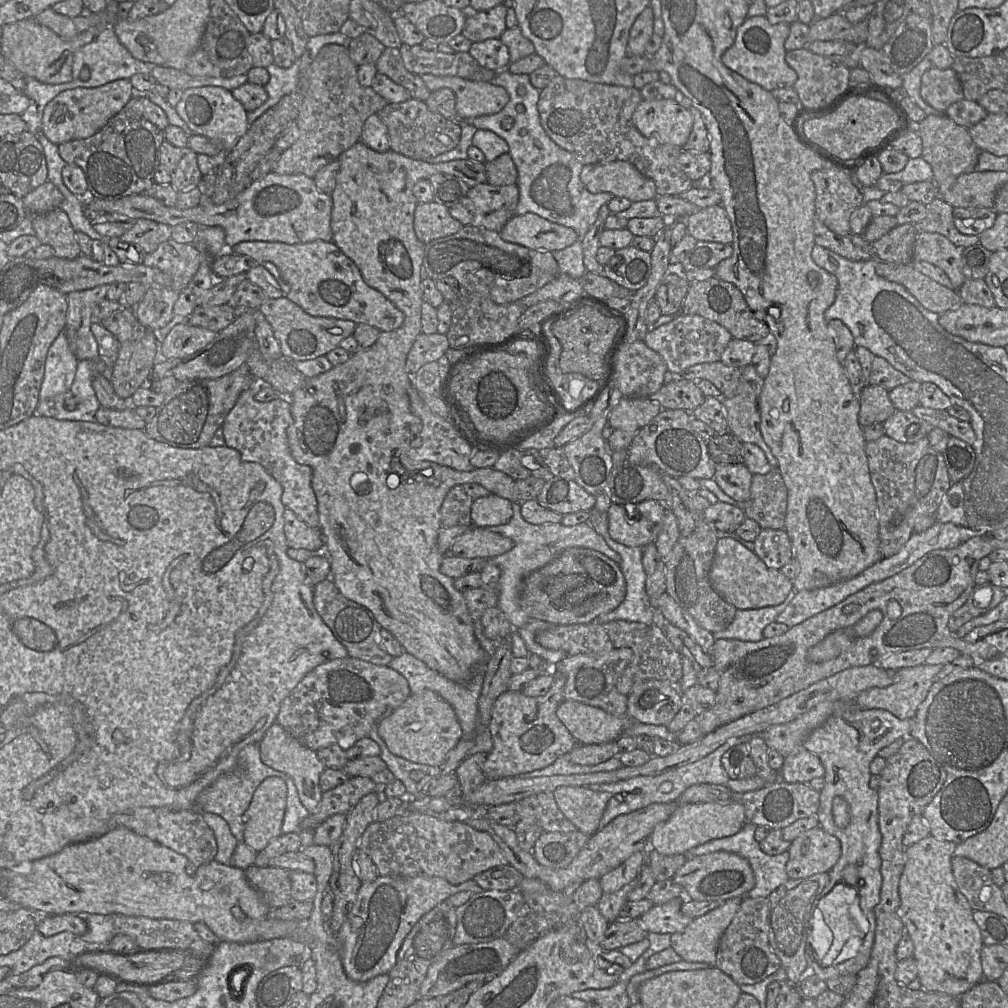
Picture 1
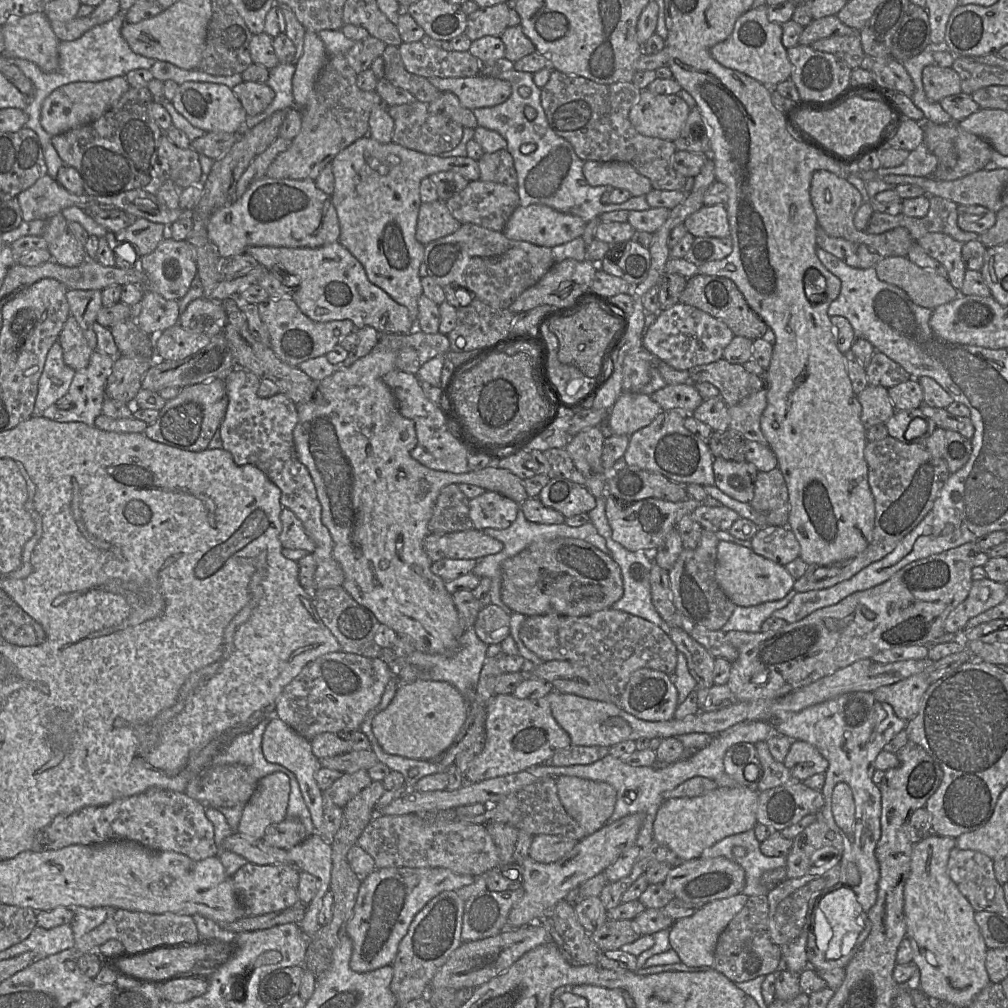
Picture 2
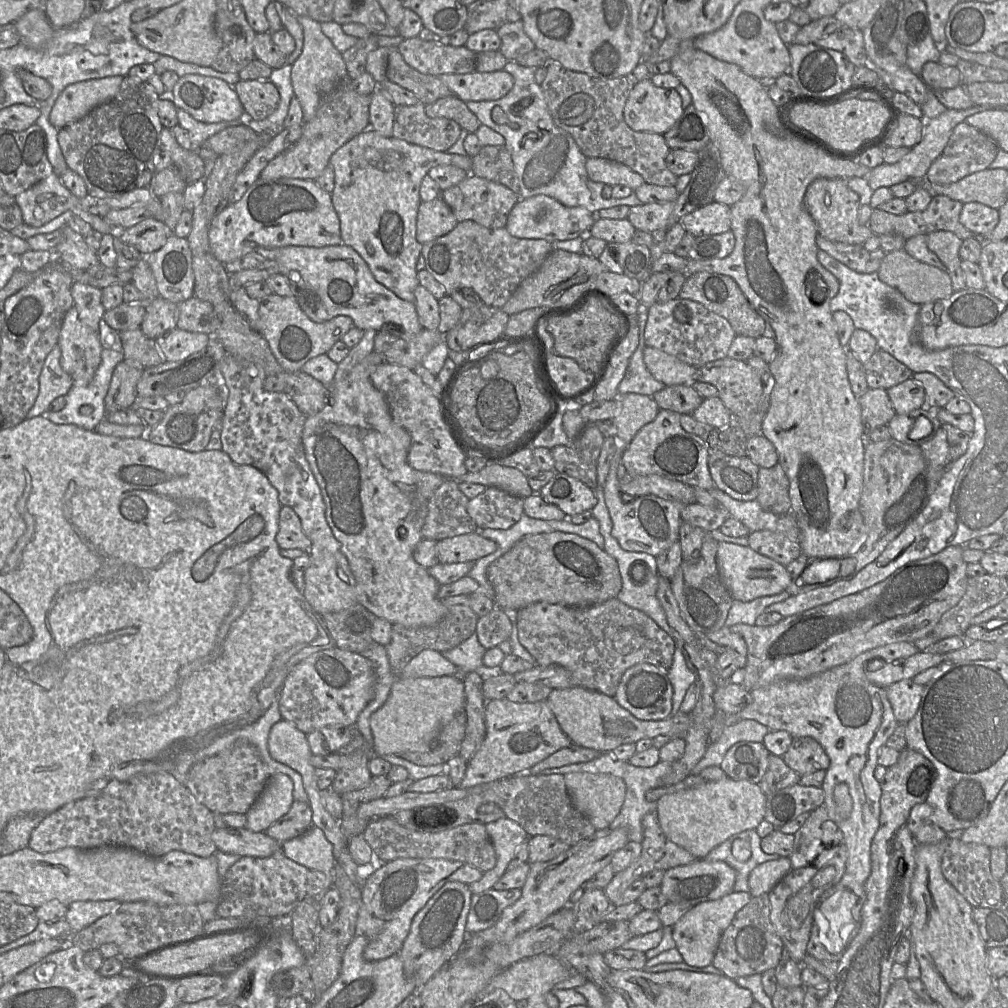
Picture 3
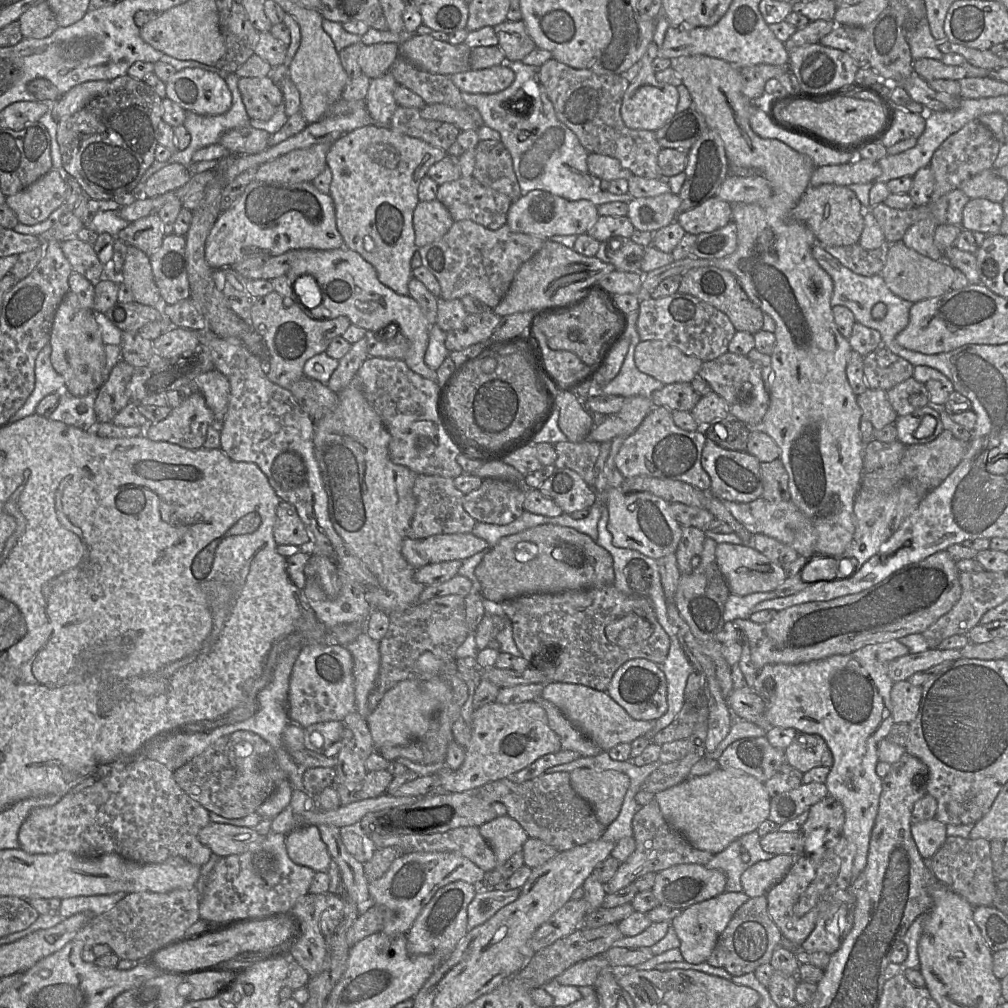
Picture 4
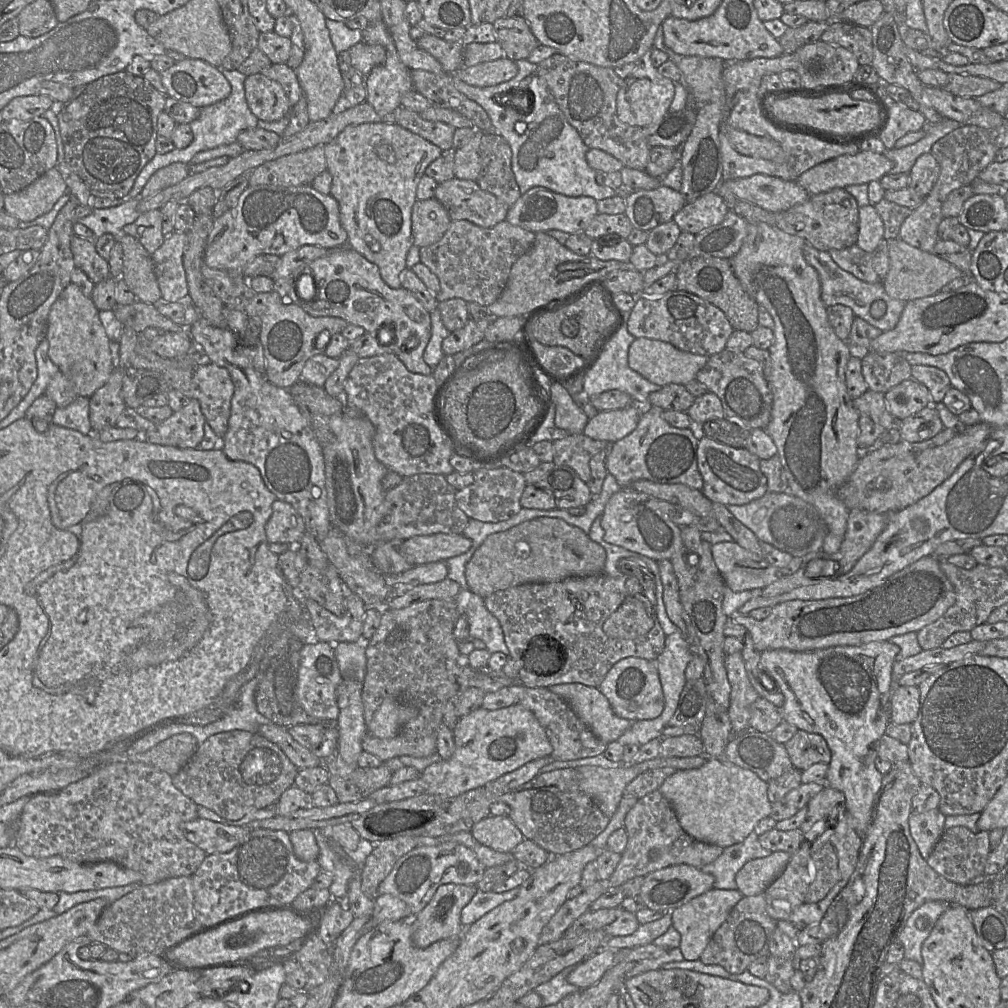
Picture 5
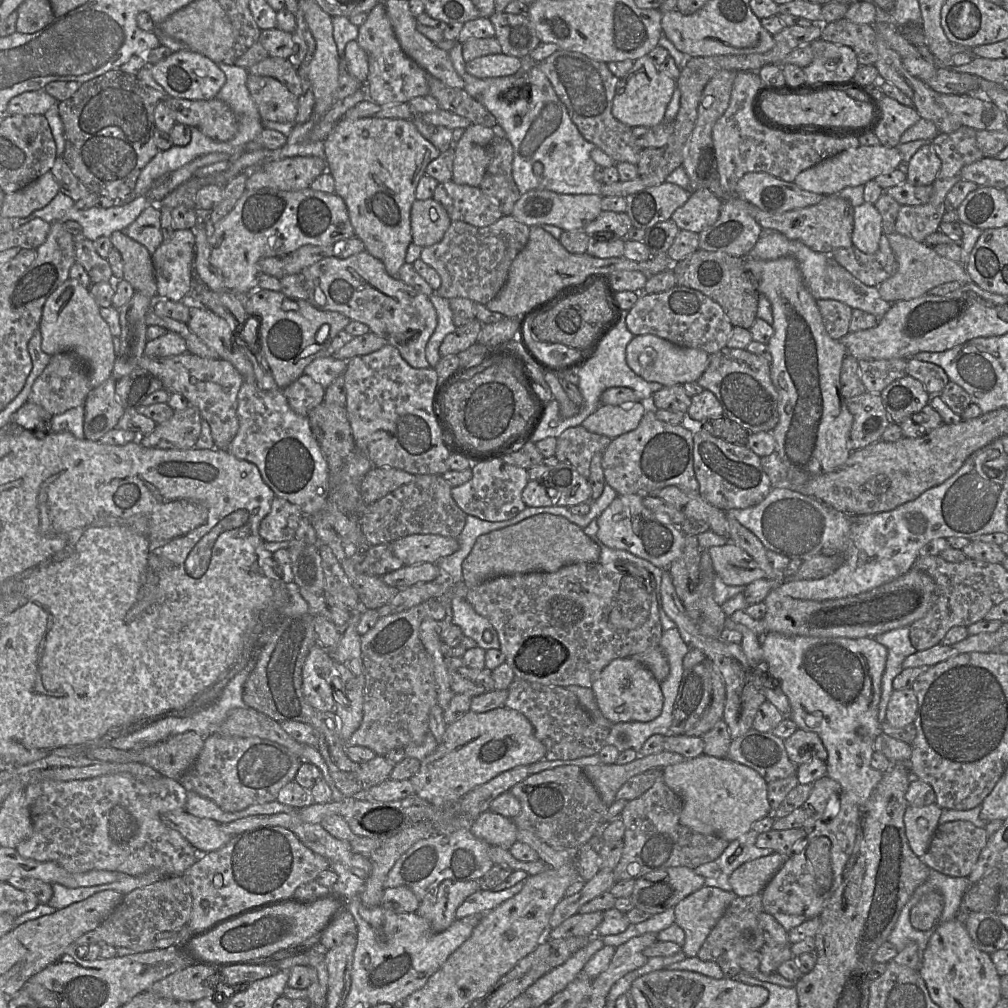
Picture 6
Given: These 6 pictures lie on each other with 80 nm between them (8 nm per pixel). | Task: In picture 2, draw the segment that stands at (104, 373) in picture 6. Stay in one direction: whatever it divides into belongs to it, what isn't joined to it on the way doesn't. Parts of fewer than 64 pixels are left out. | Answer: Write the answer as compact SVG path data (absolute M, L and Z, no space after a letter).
M70 315L58 337L63 349L63 360L75 371L88 366L93 349L88 345L75 317Z

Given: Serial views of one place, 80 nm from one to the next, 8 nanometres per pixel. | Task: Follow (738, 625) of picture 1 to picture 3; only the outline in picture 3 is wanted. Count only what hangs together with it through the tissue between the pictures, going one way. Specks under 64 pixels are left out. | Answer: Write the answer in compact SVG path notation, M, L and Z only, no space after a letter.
M783 591L779 594L759 597L749 602L733 599L725 624L730 628L740 623L755 625L757 617L765 613L769 605L784 601L790 596L788 592Z

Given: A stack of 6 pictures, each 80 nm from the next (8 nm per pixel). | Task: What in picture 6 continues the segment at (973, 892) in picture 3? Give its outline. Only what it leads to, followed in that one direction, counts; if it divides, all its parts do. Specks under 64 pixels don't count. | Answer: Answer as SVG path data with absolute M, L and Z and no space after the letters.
M951 821L939 824L926 853L919 857L930 869L950 877L968 877L987 843L985 828L978 828L968 821Z

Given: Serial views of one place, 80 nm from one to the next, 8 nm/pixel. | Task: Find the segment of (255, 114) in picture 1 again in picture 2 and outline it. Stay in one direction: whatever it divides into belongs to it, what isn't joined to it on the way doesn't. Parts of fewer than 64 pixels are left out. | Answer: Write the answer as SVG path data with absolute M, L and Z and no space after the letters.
M290 63L279 64L269 70L267 84L275 92L275 98L262 113L255 116L247 116L244 129L253 128L278 110L288 110L295 106L292 85L295 69L296 66Z

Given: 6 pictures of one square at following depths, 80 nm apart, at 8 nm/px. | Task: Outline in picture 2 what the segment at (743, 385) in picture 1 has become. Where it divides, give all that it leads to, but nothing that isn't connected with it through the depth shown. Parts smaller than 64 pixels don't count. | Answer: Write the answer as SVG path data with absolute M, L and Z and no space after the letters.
M751 359L743 364L745 370L762 380L762 388L728 409L730 429L739 433L746 441L755 441L768 446L761 431L761 416L767 405L768 371Z

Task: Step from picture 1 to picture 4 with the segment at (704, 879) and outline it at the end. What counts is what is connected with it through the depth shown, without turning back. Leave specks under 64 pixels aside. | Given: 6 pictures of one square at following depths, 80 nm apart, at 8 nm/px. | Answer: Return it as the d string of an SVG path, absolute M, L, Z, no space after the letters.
M680 864L656 873L651 889L659 905L686 909L725 892L726 875L700 864Z

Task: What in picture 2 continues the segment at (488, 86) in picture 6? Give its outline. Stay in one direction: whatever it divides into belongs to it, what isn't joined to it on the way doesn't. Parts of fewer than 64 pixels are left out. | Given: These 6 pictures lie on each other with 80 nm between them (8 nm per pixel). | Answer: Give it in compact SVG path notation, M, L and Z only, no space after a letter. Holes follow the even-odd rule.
M501 64L494 76L506 80L511 84L512 93L509 98L496 106L483 107L473 110L479 127L484 127L499 133L507 142L507 150L512 155L514 167L517 172L517 191L520 198L520 206L542 204L559 212L571 214L582 218L586 223L604 212L619 209L615 203L603 204L601 197L605 192L612 192L611 186L590 186L583 175L584 162L575 153L572 145L564 138L557 135L549 126L546 114L541 105L541 88L534 80L533 74L517 71L513 64ZM529 87L531 93L522 97L519 88ZM525 107L535 109L536 117L528 120L524 115ZM535 144L535 150L523 154L521 146Z

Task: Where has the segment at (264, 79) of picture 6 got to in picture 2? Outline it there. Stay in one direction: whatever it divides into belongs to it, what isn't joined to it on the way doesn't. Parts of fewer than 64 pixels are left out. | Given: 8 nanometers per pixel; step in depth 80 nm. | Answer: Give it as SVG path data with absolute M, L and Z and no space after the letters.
M243 81L232 90L248 116L265 111L275 98L275 92L267 83Z

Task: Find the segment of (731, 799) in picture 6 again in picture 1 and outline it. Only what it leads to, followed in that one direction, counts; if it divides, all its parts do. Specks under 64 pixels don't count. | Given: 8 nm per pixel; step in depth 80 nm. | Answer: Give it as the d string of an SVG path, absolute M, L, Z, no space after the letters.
M679 803L674 813L658 823L650 837L649 849L662 855L687 855L692 848L714 839L732 836L747 823L744 807L739 803Z

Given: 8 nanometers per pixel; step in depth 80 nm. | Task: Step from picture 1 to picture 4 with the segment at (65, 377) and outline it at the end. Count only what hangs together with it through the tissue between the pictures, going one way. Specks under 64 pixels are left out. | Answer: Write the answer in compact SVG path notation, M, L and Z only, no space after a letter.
M46 344L39 352L35 363L35 388L25 404L11 417L14 423L35 414L38 403L47 395L60 393L65 389L64 378L53 368L50 355L51 345Z

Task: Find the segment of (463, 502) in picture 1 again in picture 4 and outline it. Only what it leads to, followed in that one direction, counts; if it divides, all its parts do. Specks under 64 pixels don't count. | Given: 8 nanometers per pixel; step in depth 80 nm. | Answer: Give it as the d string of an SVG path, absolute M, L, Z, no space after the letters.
M417 475L413 495L415 512L407 531L409 539L421 540L437 534L471 533L477 522L464 510L464 494L455 487L452 478Z

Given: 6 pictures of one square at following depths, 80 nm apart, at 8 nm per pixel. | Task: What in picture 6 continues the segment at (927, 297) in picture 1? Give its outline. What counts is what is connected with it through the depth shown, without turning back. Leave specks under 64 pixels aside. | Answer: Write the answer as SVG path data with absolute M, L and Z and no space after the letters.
M897 232L887 235L887 238L897 262L897 269L891 277L877 287L883 300L892 304L900 300L911 300L930 294L929 291L932 288L943 283L969 282L968 274L962 263L940 256L924 242L917 242Z

